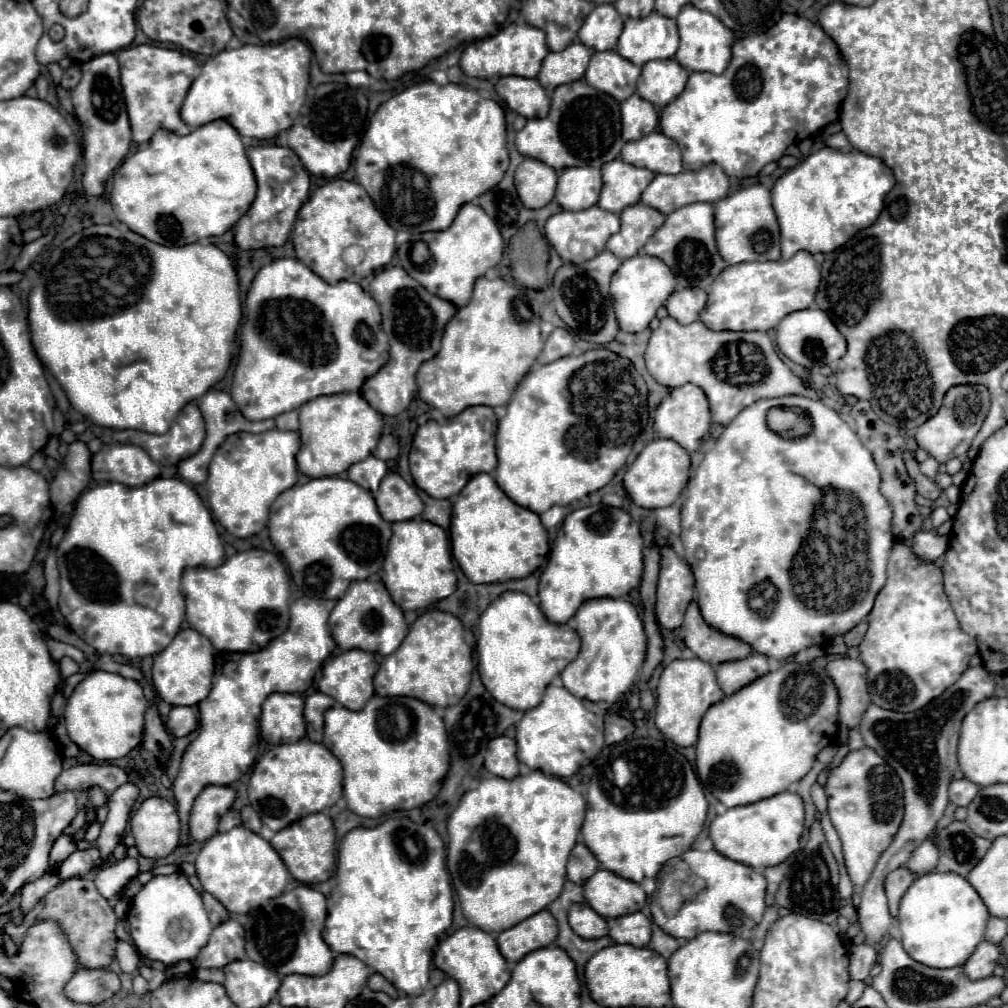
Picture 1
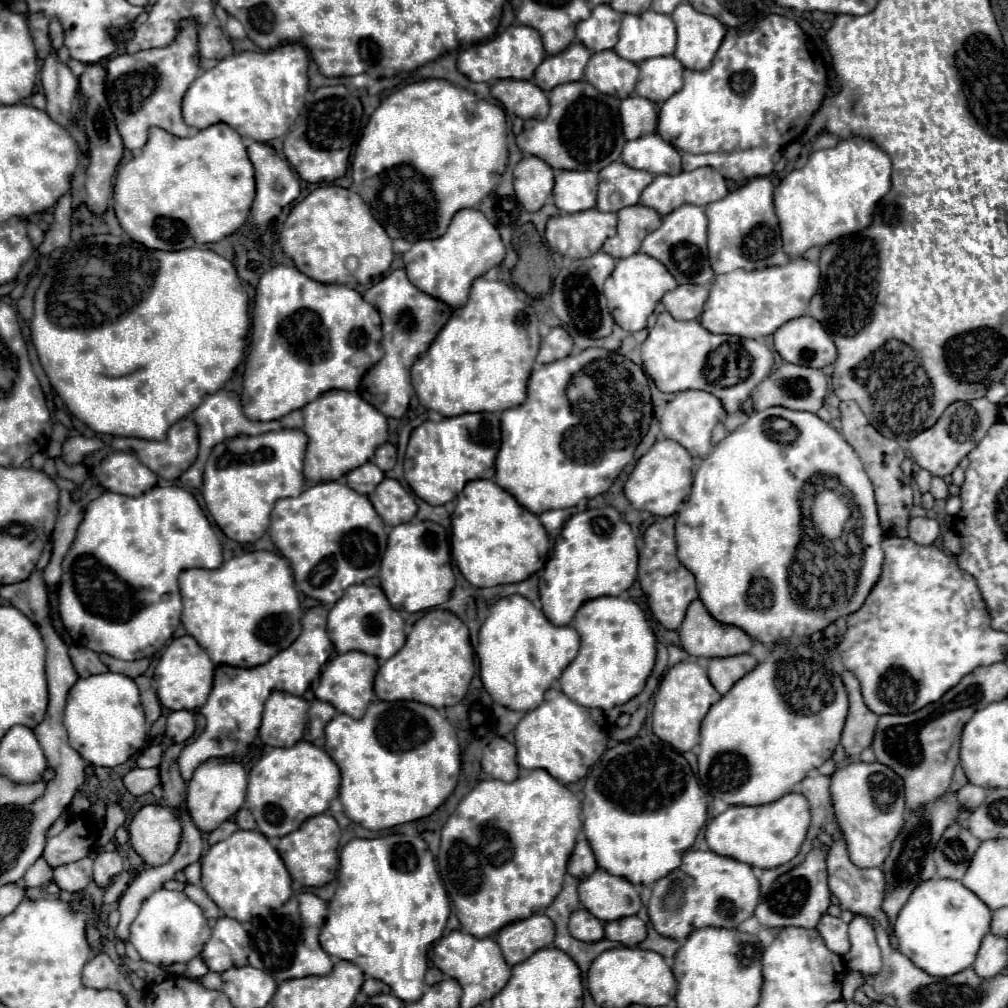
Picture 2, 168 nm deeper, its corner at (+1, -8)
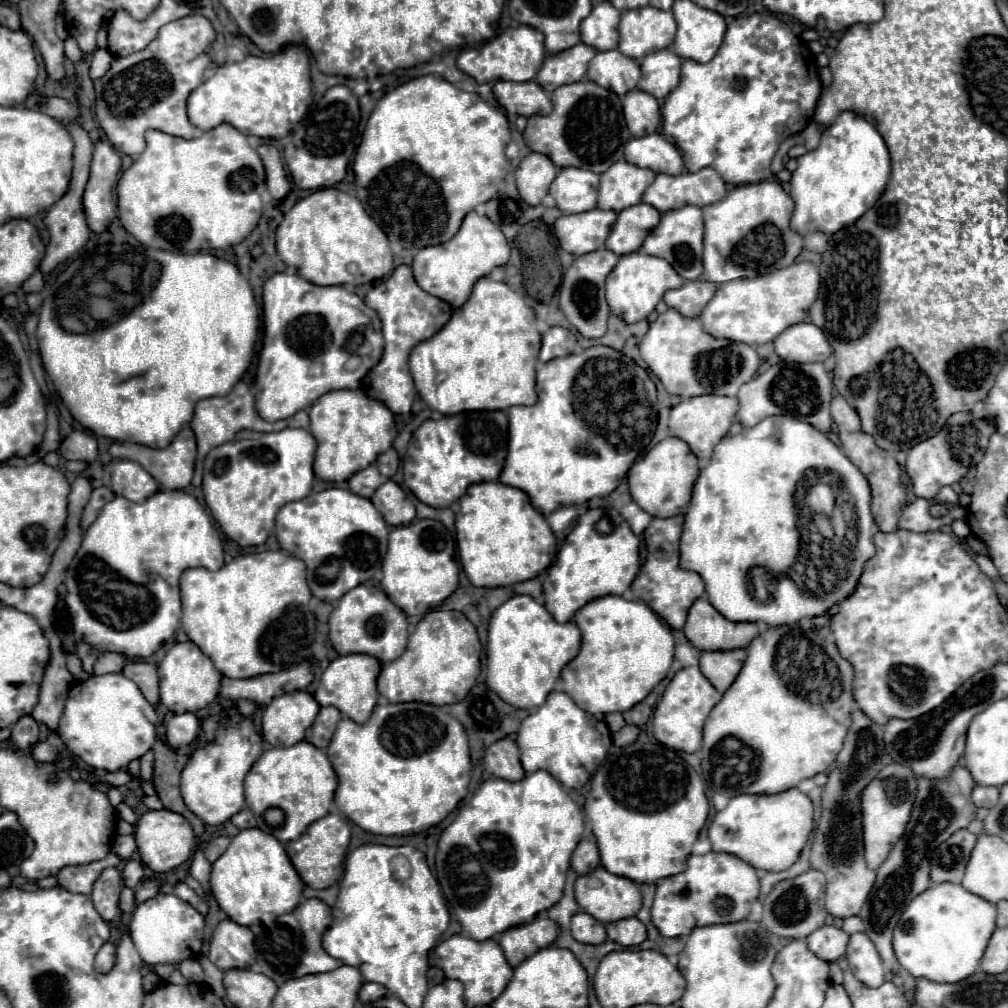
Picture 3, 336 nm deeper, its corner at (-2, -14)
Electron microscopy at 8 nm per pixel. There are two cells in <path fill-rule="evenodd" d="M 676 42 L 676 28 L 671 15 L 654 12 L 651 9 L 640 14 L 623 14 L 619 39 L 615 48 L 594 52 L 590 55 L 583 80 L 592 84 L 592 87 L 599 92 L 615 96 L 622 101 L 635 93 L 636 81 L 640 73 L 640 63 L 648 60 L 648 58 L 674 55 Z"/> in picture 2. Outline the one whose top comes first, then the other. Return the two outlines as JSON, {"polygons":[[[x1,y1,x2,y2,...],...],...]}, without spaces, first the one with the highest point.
{"polygons":[[[649,9,640,14,623,14,616,55,640,65,648,58,674,55,677,35,671,15]],[[613,49,594,52,588,59,583,80,599,92,623,100,635,93,640,68,629,60,616,55]]]}

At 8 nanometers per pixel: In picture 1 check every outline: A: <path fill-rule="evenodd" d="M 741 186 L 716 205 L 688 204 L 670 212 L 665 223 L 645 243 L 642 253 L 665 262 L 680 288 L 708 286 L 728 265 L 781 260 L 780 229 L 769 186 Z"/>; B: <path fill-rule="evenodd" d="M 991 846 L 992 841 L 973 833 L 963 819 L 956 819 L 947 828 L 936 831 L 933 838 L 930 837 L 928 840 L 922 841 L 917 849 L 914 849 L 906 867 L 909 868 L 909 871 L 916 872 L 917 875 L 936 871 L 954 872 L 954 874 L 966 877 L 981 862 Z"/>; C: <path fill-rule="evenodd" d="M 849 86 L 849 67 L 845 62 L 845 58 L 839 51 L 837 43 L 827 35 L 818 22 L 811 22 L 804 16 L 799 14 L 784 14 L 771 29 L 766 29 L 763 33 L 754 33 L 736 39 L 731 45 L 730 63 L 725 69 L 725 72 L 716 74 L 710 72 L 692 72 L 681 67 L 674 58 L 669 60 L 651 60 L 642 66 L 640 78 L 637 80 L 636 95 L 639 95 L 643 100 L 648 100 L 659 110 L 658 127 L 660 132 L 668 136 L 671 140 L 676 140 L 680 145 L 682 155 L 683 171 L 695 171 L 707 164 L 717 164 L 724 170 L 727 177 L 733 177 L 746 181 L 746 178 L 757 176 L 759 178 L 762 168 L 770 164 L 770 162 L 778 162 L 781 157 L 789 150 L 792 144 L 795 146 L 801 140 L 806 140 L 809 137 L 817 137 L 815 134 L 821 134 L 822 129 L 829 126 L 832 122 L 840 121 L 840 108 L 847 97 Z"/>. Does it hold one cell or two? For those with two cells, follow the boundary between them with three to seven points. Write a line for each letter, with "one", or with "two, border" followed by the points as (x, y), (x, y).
A: two, border (714, 205), (713, 234), (716, 239), (717, 251), (728, 264)
B: two, border (933, 838), (938, 851), (936, 870)
C: two, border (690, 73), (681, 91), (659, 110)

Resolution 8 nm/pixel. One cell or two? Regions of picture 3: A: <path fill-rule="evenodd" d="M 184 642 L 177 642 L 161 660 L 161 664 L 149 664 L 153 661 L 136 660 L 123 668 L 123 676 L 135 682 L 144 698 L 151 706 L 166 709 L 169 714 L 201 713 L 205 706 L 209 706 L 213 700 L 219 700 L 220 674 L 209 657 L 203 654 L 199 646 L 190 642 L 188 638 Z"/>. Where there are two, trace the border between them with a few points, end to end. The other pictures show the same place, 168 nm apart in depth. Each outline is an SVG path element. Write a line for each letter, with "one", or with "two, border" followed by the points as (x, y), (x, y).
A: two, border (157, 664), (158, 685), (160, 705)

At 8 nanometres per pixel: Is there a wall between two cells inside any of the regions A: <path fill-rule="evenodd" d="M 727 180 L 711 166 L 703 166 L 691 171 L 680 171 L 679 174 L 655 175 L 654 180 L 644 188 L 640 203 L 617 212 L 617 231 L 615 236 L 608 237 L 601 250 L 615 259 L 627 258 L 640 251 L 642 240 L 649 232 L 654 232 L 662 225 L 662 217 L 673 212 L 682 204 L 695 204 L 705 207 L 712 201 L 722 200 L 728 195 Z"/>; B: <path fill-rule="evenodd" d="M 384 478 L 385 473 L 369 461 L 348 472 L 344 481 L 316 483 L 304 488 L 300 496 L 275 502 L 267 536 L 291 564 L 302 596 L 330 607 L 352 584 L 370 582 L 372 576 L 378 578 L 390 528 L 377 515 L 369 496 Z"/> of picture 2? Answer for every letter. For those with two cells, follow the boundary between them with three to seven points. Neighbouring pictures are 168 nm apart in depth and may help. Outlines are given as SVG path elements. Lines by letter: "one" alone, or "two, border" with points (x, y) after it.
A: two, border (639, 203), (651, 207), (661, 217)
B: two, border (343, 481), (353, 490), (368, 496)

